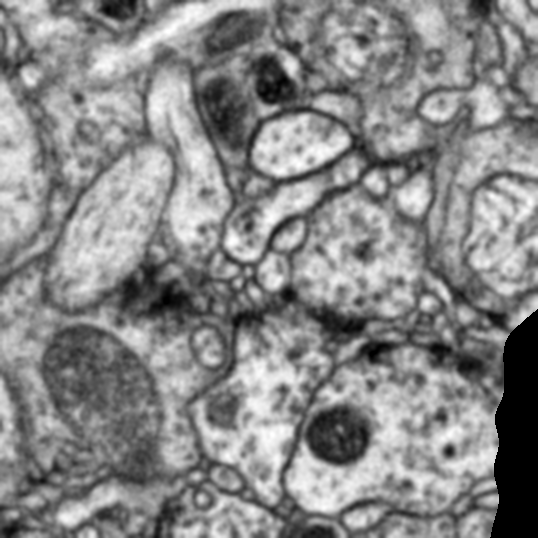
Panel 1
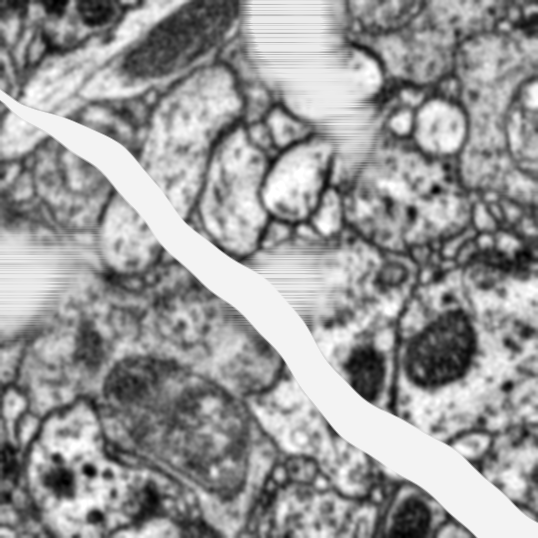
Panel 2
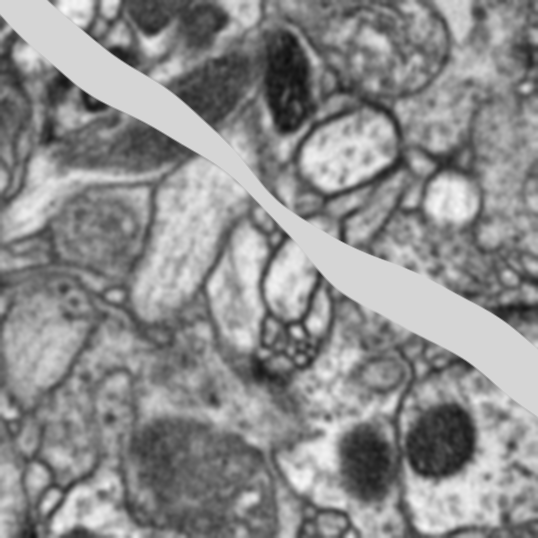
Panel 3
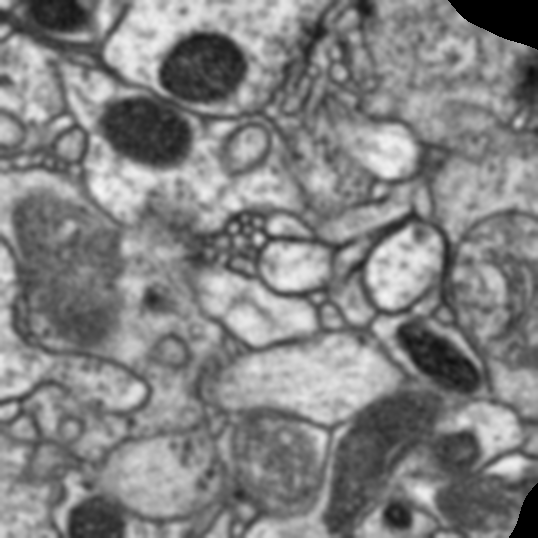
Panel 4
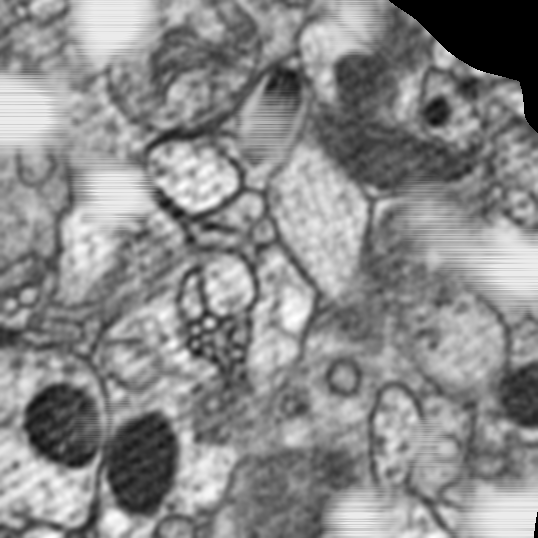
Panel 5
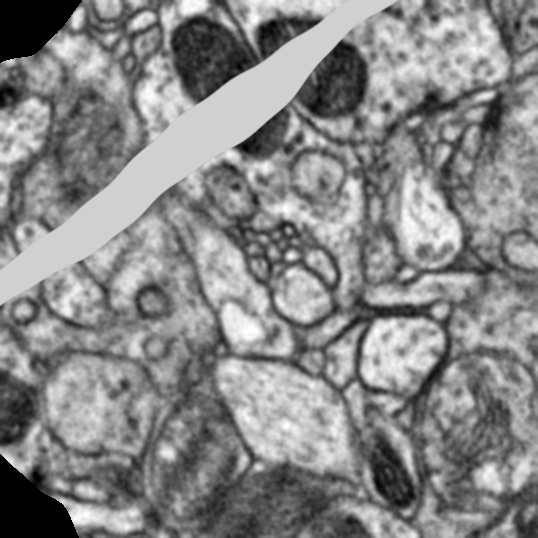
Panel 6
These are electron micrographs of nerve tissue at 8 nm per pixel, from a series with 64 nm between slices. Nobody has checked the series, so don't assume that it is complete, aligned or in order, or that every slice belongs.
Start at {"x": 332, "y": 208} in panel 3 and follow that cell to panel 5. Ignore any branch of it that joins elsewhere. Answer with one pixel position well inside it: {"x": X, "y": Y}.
{"x": 206, "y": 237}

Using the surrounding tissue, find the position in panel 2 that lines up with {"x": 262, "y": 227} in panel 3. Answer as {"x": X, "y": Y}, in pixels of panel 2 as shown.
{"x": 256, "y": 144}

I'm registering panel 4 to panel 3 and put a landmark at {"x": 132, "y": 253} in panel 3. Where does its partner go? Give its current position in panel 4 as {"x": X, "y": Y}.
{"x": 261, "y": 424}

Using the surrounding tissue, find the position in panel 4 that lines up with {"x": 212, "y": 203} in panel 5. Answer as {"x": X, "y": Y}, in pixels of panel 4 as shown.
{"x": 374, "y": 276}

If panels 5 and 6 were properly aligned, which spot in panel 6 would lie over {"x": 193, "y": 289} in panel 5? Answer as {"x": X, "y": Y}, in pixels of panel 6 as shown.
{"x": 325, "y": 268}

